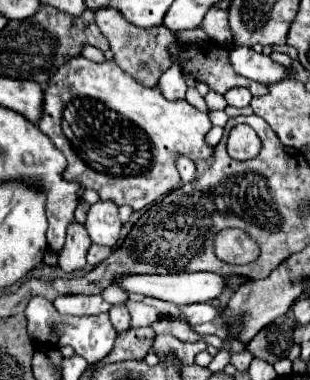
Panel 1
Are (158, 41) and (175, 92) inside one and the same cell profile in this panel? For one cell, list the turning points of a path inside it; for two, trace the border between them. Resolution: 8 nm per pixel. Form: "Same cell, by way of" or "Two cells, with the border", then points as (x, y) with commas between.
Two cells, with the border (157, 84), (162, 73), (168, 70), (171, 65), (168, 47), (176, 41)

